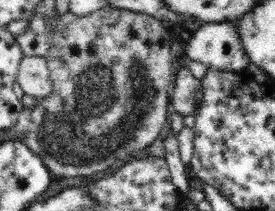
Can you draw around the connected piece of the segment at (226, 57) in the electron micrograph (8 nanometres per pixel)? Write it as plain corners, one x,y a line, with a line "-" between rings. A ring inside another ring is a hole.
224,19
203,23
194,33
184,53
188,59
203,63
207,67
232,72
241,72
251,63
242,44
237,20

